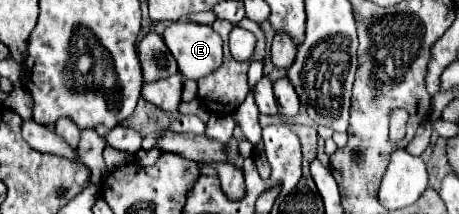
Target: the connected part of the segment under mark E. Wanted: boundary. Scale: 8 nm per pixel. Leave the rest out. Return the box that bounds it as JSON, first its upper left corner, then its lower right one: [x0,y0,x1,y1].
[164,20,222,80]

